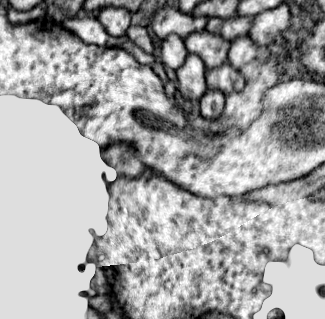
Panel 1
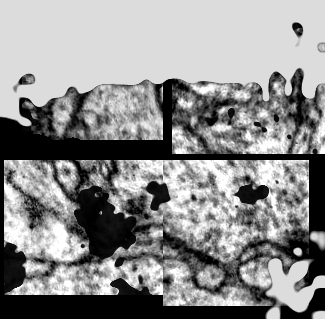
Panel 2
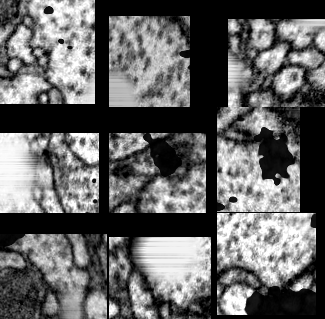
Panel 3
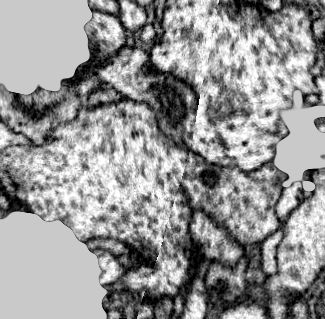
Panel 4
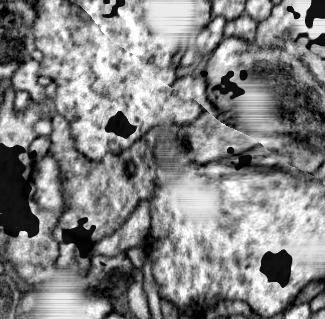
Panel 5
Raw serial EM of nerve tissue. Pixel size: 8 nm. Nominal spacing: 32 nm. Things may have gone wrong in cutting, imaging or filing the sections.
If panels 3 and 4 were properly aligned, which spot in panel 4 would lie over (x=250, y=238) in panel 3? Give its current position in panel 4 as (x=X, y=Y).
(x=103, y=212)

